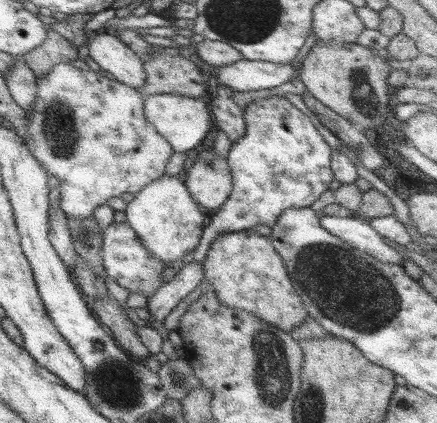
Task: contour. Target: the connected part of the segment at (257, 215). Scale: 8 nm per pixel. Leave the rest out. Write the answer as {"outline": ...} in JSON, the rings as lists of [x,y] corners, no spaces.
{"outline":[[[267,97],[249,103],[244,110],[246,131],[243,138],[232,143],[227,164],[232,174],[232,189],[225,204],[207,217],[199,244],[194,248],[193,263],[203,263],[209,247],[221,235],[243,230],[255,231],[257,224],[273,228],[277,219],[290,208],[309,207],[329,188],[334,174],[330,167],[331,148],[315,124],[295,105],[282,97]]]}

